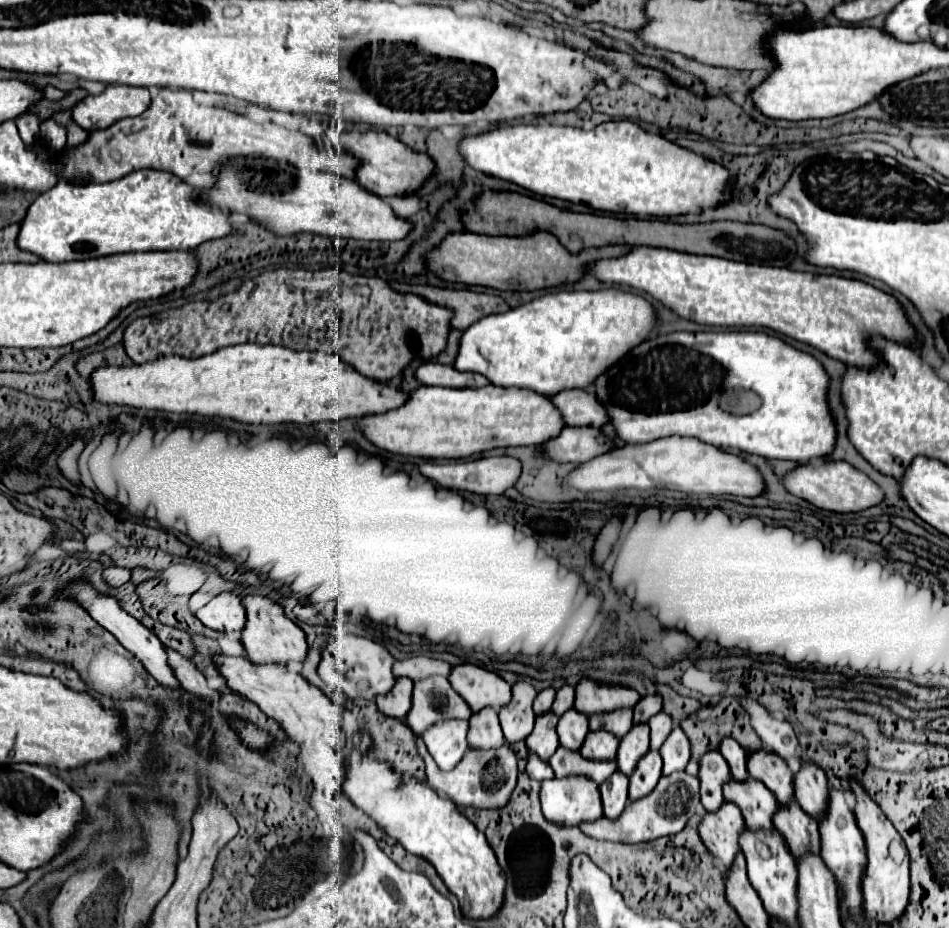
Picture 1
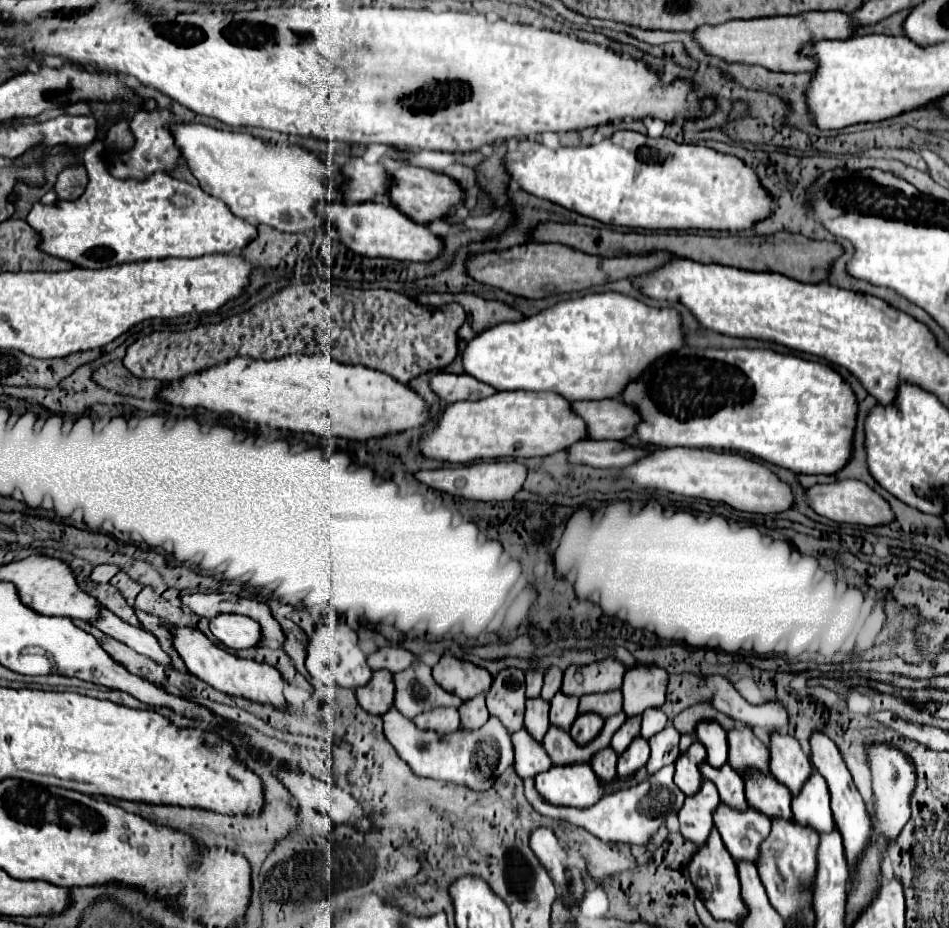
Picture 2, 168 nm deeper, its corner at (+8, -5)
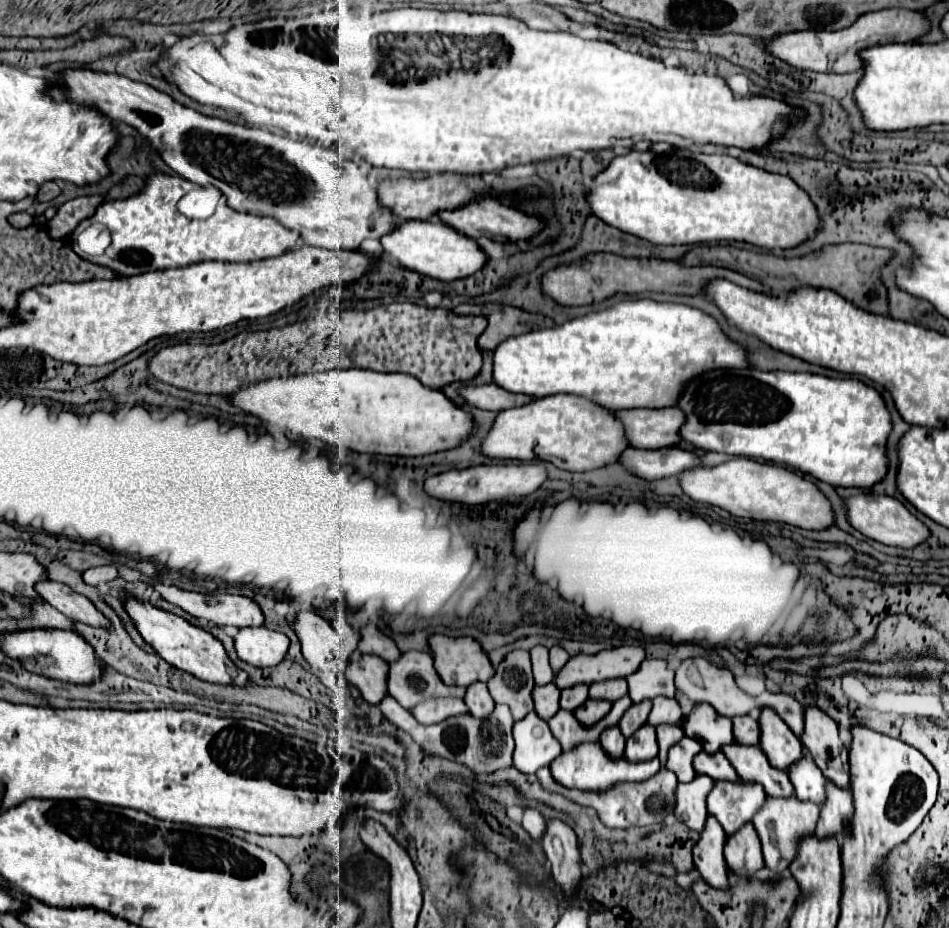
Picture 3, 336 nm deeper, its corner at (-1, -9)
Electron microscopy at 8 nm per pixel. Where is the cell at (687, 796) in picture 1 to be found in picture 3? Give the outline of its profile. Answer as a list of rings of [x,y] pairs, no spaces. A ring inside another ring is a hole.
[[[542,767],[540,771],[536,771],[538,781],[542,783],[542,787],[546,787],[546,791],[554,791],[564,795],[566,799],[582,805],[582,807],[592,807],[596,811],[596,815],[600,817],[600,821],[608,827],[608,829],[632,829],[632,827],[642,827],[642,825],[654,825],[654,823],[664,823],[664,819],[674,811],[674,787],[678,785],[678,779],[674,775],[674,771],[668,769],[660,769],[658,775],[654,775],[648,781],[642,783],[622,783],[612,787],[606,793],[584,793],[584,791],[576,791],[576,789],[566,789],[560,787],[552,775],[548,767]]]

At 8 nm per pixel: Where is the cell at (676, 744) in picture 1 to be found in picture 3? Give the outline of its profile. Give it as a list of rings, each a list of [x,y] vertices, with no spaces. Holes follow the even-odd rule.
[[[658,725],[656,733],[658,733],[658,745],[660,745],[658,759],[662,759],[662,767],[666,767],[666,751],[674,743],[678,743],[678,739],[684,737],[684,731],[678,725]]]

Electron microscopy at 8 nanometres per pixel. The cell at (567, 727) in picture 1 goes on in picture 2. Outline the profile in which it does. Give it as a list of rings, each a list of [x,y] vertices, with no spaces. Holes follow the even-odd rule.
[[[557,691],[557,695],[551,699],[551,723],[569,731],[569,727],[573,725],[573,719],[579,715],[577,711],[579,707],[579,699],[575,695],[565,695],[561,691]]]

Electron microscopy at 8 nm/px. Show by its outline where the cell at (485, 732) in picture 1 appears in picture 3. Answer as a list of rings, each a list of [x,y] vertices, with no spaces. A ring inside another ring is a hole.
[[[484,683],[470,685],[466,691],[466,697],[464,697],[464,703],[468,705],[470,715],[476,715],[478,719],[486,719],[494,711],[494,701]]]

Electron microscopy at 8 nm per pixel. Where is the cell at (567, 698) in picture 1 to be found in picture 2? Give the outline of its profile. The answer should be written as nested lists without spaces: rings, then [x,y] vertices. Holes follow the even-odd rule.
[[[551,665],[551,667],[545,671],[545,683],[543,683],[541,695],[545,695],[547,701],[561,689],[561,679],[563,679],[563,671],[561,671],[559,667],[555,667],[555,665]]]

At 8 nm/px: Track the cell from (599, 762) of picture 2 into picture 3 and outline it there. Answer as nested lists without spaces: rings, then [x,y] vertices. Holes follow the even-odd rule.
[[[608,727],[604,733],[602,733],[602,739],[600,739],[600,745],[602,749],[612,757],[612,759],[622,759],[624,757],[624,735],[620,733],[618,727]]]

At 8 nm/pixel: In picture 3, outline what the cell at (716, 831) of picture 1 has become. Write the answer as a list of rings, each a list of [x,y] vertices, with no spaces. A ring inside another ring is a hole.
[[[696,775],[694,783],[678,783],[676,789],[676,809],[674,815],[682,819],[692,831],[702,833],[702,827],[706,825],[708,811],[706,811],[706,795],[710,793],[710,787],[714,787],[714,779],[706,775]]]

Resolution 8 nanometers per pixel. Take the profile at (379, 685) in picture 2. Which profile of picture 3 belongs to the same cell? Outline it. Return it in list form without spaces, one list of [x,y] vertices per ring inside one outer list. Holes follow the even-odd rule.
[[[354,653],[346,669],[346,679],[356,685],[362,697],[372,705],[378,705],[388,695],[388,663],[374,655]]]

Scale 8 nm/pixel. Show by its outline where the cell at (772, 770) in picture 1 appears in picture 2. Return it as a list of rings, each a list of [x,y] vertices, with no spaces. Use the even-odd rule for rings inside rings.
[[[751,727],[729,731],[729,763],[737,773],[759,769],[769,773],[769,749],[753,735]]]

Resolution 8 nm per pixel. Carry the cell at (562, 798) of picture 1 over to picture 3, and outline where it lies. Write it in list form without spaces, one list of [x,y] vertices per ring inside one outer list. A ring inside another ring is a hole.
[[[582,743],[580,747],[568,751],[568,753],[562,753],[558,759],[554,759],[554,763],[550,765],[550,773],[552,777],[568,787],[568,789],[580,789],[580,791],[594,791],[594,793],[602,793],[602,791],[608,791],[610,787],[618,785],[618,783],[640,783],[640,781],[646,781],[650,777],[654,777],[656,773],[660,771],[660,761],[658,757],[656,759],[650,759],[648,763],[630,763],[626,759],[610,759],[600,743]]]

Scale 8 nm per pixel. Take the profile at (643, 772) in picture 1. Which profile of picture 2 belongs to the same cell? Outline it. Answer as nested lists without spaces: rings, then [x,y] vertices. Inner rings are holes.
[[[635,737],[627,751],[619,755],[617,761],[617,777],[625,779],[633,775],[639,767],[643,767],[649,761],[649,743],[643,737]]]

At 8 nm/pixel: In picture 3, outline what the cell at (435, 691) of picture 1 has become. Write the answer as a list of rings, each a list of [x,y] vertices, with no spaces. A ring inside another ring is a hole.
[[[408,651],[402,653],[402,657],[396,663],[390,663],[390,673],[388,673],[388,693],[404,707],[404,709],[414,709],[422,701],[438,699],[438,697],[464,697],[466,689],[464,687],[448,687],[442,683],[434,669],[434,659],[430,653],[424,651]]]

